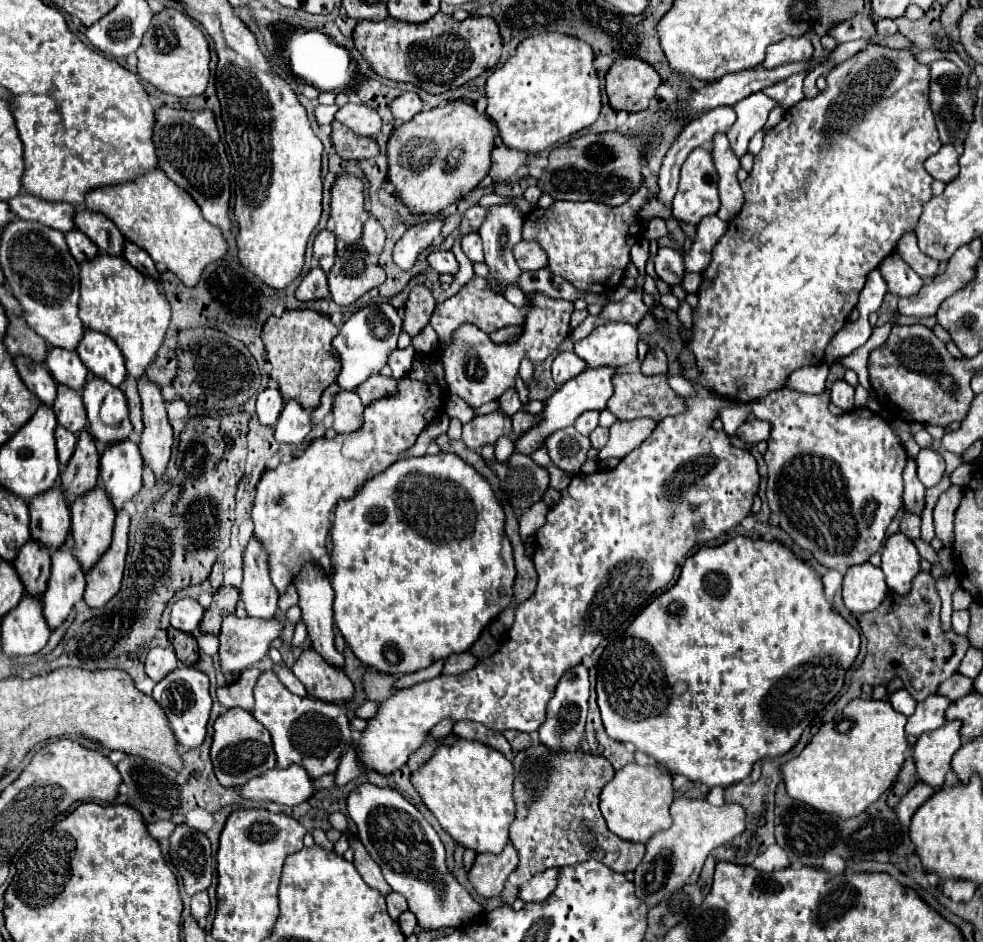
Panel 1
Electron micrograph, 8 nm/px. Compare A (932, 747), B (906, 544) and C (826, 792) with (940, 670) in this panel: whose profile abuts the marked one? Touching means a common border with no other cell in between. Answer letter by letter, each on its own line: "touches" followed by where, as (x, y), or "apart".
A: apart
B: touches (910, 585)
C: touches (842, 710)

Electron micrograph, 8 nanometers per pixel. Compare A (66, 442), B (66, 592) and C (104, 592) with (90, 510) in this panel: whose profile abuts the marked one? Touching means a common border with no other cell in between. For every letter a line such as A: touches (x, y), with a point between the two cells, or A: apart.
A: apart
B: touches (75, 558)
C: touches (109, 546)

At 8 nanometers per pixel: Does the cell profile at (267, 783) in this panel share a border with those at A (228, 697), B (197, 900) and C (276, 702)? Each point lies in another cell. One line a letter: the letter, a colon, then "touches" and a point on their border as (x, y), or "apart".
A: apart
B: apart
C: touches (300, 766)

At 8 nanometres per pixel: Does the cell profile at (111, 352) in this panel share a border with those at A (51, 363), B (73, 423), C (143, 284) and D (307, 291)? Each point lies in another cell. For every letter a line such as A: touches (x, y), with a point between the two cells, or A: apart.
A: touches (82, 363)
B: apart
C: touches (114, 344)
D: apart

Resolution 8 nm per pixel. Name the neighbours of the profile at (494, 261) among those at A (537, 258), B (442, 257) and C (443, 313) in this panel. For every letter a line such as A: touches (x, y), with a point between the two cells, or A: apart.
A: touches (514, 257)
B: apart
C: touches (491, 288)

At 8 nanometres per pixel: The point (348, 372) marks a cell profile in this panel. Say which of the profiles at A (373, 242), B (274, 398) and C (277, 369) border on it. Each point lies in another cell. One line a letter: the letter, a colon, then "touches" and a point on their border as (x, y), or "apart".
A: apart
B: apart
C: touches (336, 354)

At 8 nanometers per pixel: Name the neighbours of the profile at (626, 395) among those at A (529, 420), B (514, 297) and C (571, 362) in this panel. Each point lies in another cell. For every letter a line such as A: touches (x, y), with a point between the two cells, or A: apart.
A: apart
B: apart
C: apart

